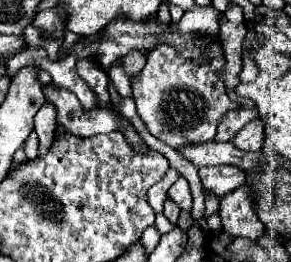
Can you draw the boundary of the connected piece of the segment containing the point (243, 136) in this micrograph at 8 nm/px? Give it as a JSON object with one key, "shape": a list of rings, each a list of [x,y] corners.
{"shape":[[[253,119],[251,123],[247,123],[247,127],[243,127],[235,139],[231,139],[231,143],[235,143],[235,147],[243,149],[243,151],[261,151],[263,149],[263,123],[261,119]]]}

